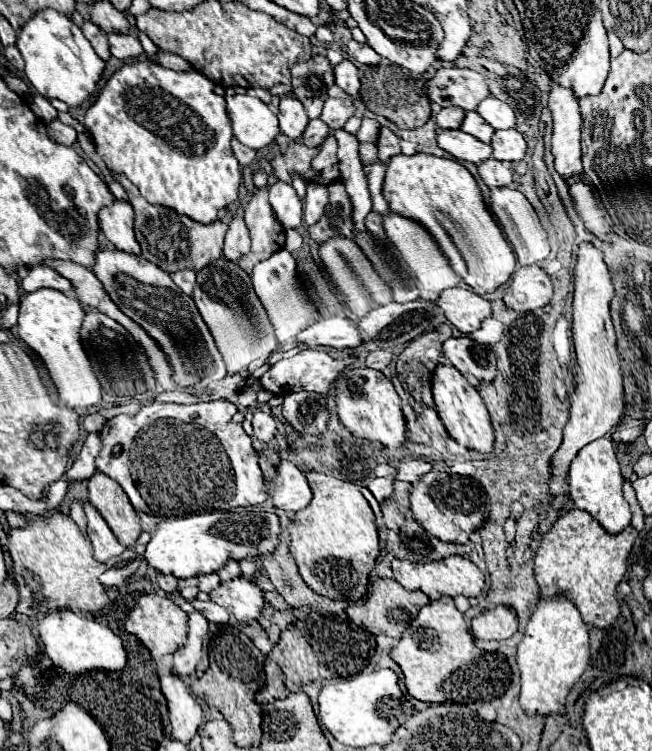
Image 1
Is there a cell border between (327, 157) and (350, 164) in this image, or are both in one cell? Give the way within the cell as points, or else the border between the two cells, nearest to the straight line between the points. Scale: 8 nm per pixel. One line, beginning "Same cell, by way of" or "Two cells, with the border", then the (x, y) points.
Two cells, with the border (334, 132), (335, 139), (338, 143), (337, 157), (340, 169), (340, 178)

